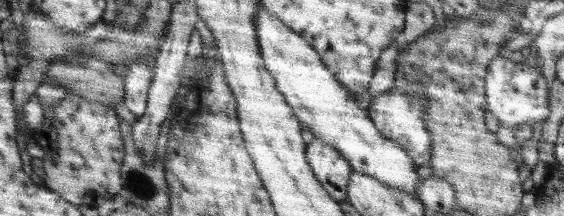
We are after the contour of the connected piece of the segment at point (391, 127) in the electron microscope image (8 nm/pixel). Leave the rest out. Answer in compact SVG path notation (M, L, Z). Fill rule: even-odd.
M390 89L383 95L372 99L372 103L368 109L368 113L375 123L376 129L383 134L384 137L391 138L392 141L400 143L404 147L408 155L415 159L416 166L429 166L433 160L430 153L430 145L432 143L431 135L428 135L428 127L424 127L422 123L422 103L418 103L418 99L426 99L424 93L402 93L396 89Z

